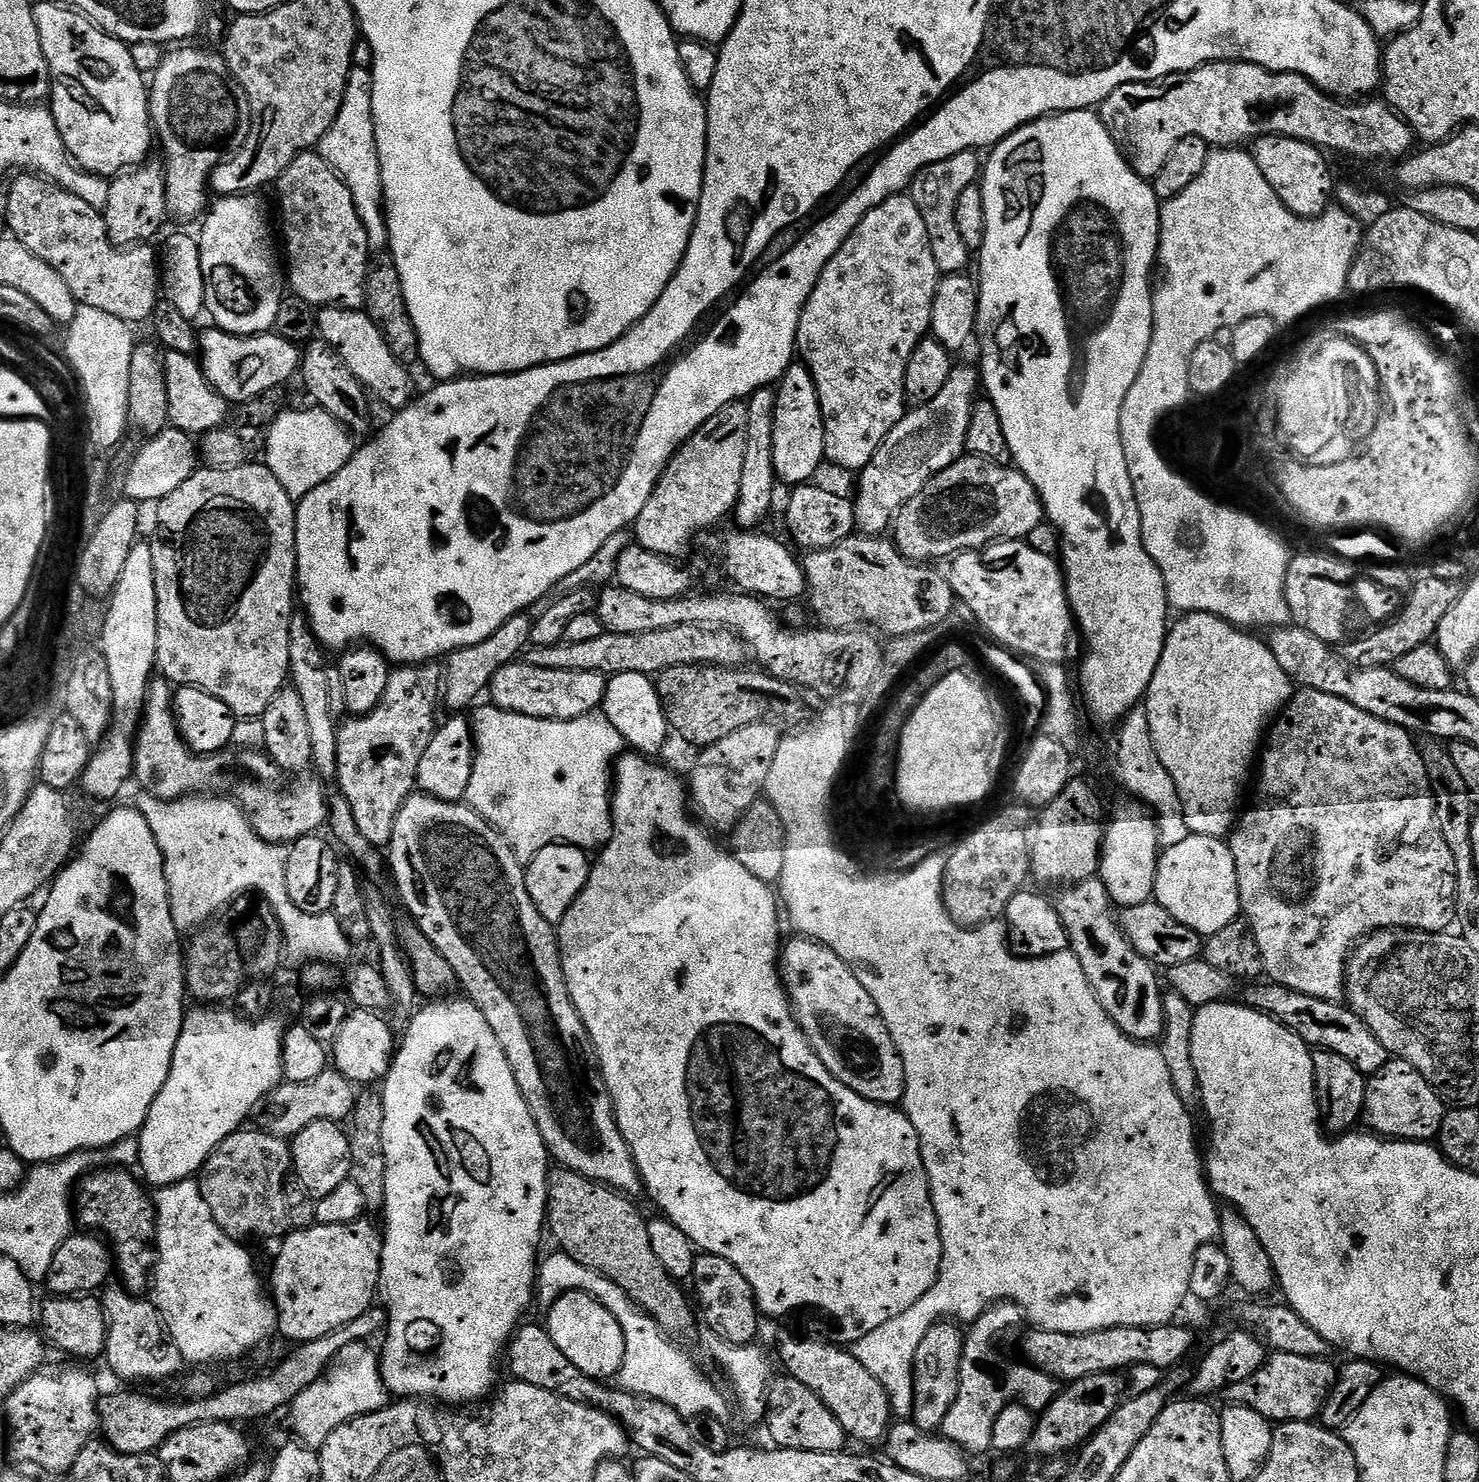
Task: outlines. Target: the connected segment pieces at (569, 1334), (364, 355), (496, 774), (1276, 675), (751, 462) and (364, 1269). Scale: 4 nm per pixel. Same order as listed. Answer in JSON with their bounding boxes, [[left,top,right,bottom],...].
[[546,1291,626,1380],[316,306,414,410],[466,706,626,862],[1142,612,1294,838],[734,387,778,530],[270,1220,384,1346]]

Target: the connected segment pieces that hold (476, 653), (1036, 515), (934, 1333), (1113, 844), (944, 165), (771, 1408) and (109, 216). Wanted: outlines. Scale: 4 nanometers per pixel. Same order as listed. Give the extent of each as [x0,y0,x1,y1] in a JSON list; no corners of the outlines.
[[442,614,533,714],[894,454,1046,562],[911,1322,965,1429],[1098,803,1162,909],[910,150,982,273],[766,1374,846,1452],[102,162,170,248]]

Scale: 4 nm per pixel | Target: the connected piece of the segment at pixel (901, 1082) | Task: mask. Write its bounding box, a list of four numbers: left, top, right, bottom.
[778,938,906,1106]

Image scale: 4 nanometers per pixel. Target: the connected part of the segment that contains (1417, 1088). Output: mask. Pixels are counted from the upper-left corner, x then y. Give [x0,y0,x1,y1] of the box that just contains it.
[1362,1058,1447,1143]

